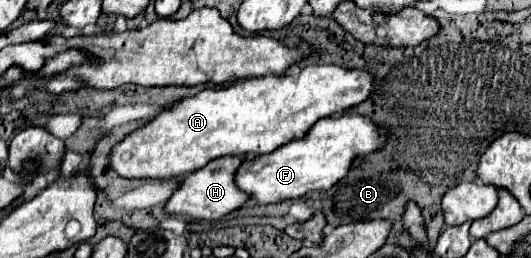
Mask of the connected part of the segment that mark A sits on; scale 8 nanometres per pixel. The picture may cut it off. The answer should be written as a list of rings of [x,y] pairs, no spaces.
[[[308,65],[298,75],[264,75],[236,81],[224,89],[204,89],[196,97],[172,103],[170,109],[162,111],[146,127],[130,133],[112,149],[110,165],[118,175],[130,179],[168,179],[198,171],[224,155],[266,155],[290,141],[304,139],[318,119],[332,117],[366,101],[372,95],[372,83],[374,75],[368,71],[338,65]]]

